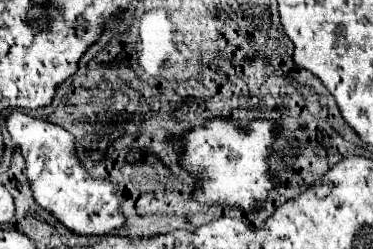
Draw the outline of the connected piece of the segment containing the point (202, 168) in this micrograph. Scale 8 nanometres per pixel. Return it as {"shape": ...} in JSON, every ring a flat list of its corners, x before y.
{"shape":[[214,118,204,126,194,126,194,130,184,136,184,156,180,164,200,180,200,188,196,190,198,202,222,202,252,212,254,204,266,200,270,188,276,184,276,178,268,170,268,156,274,140,276,132,270,120,254,120,248,124,248,130,236,128,232,118]]}

